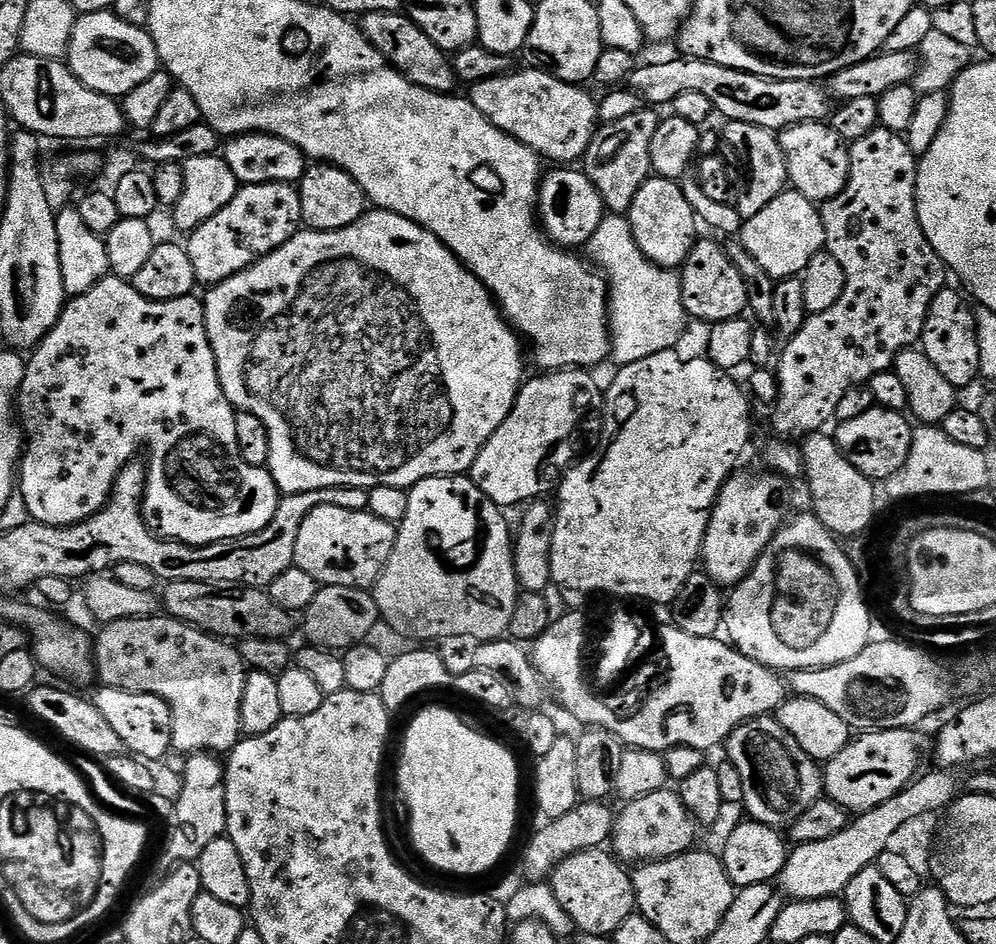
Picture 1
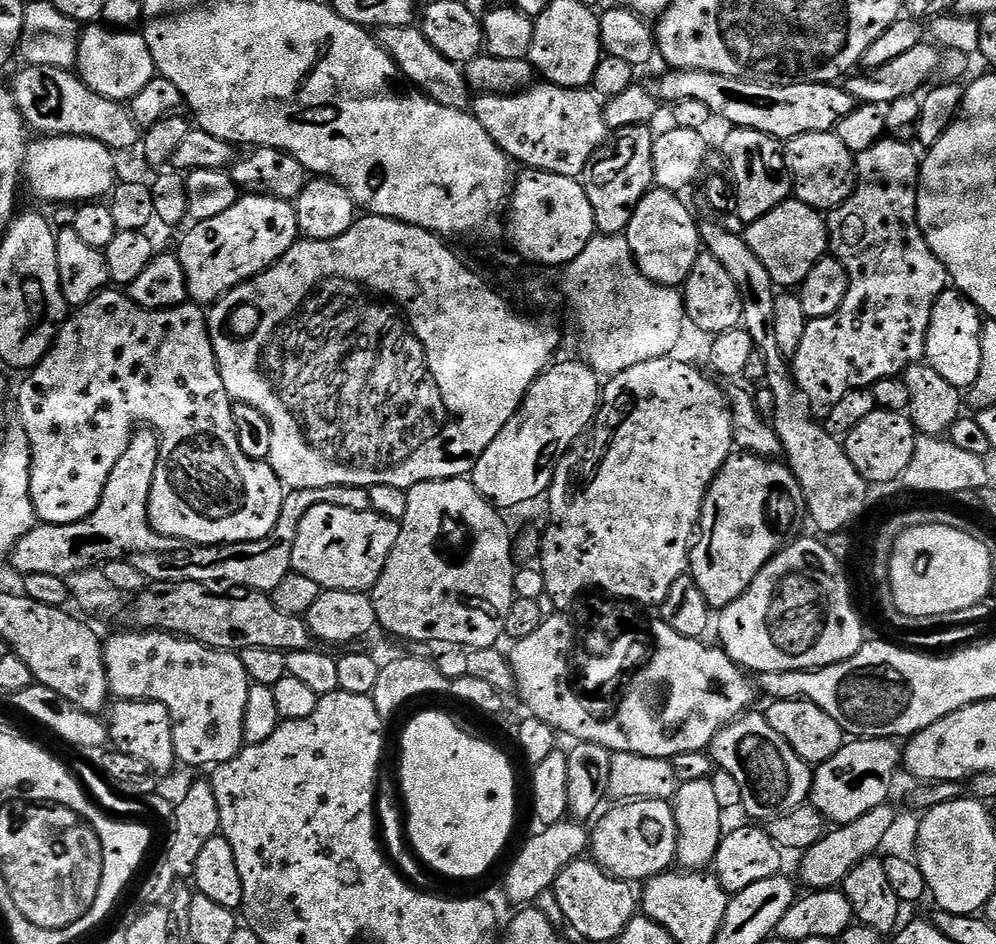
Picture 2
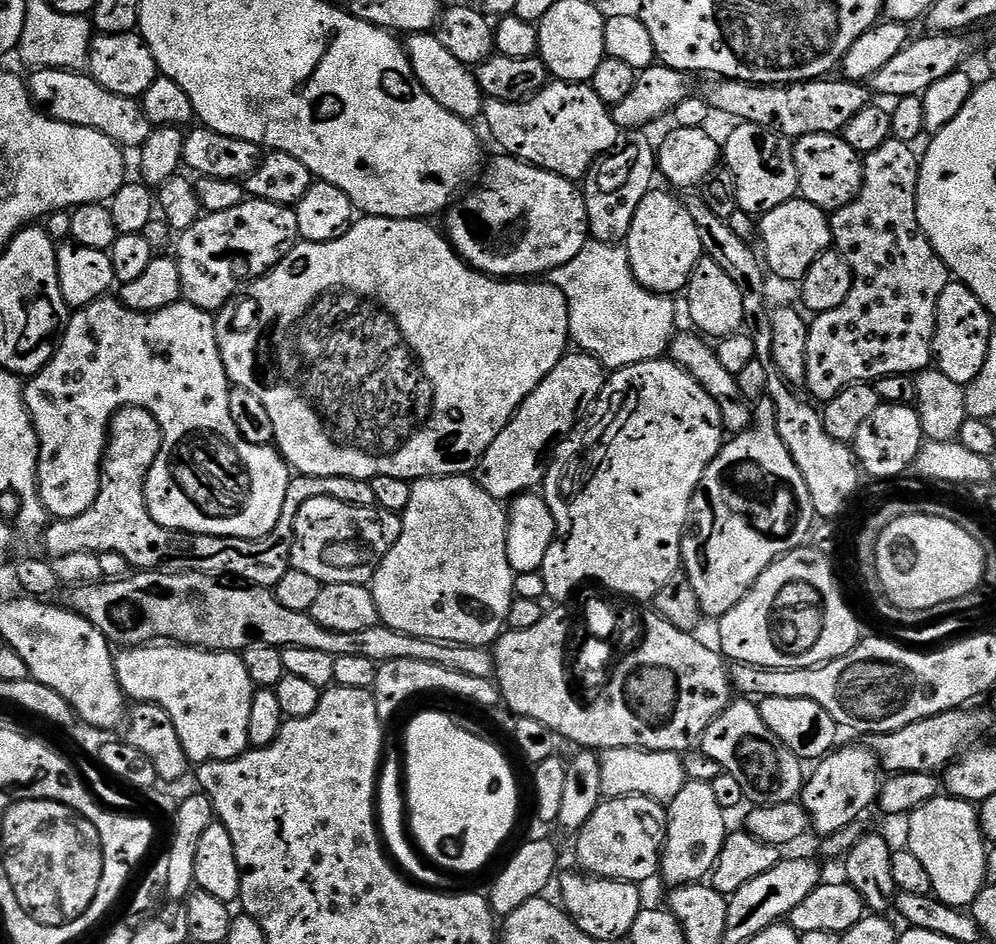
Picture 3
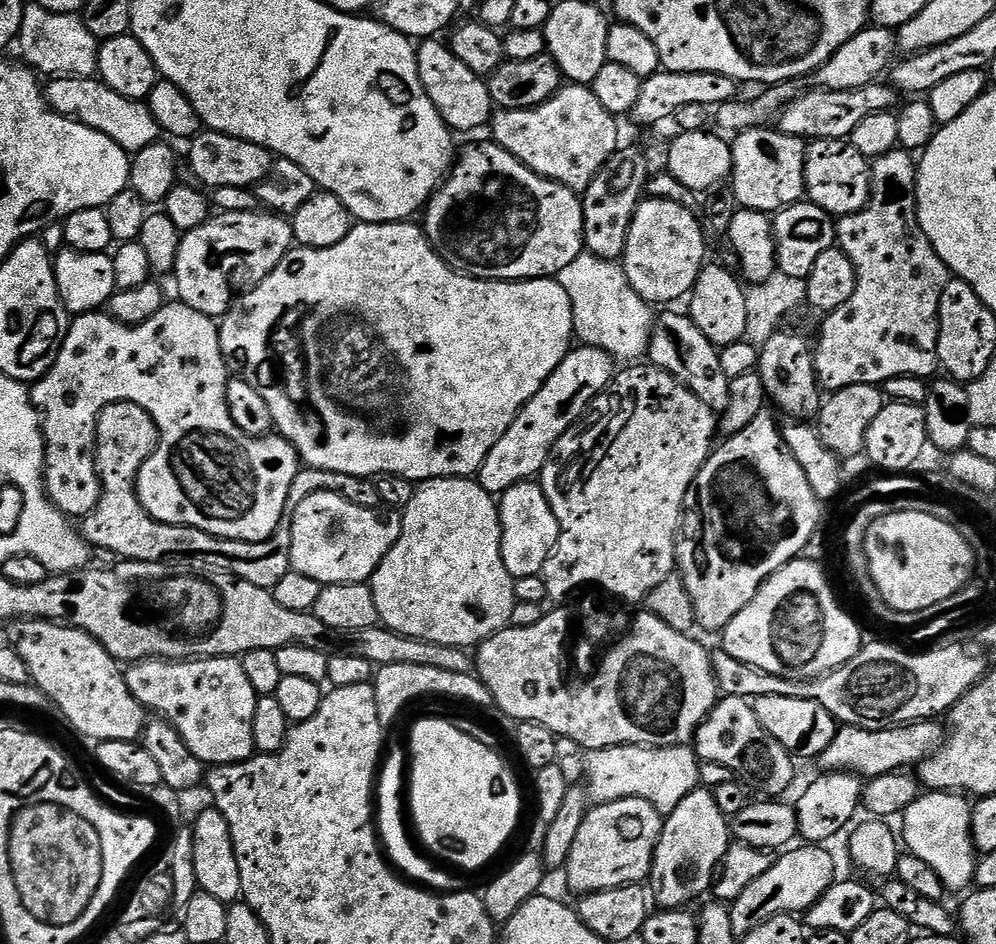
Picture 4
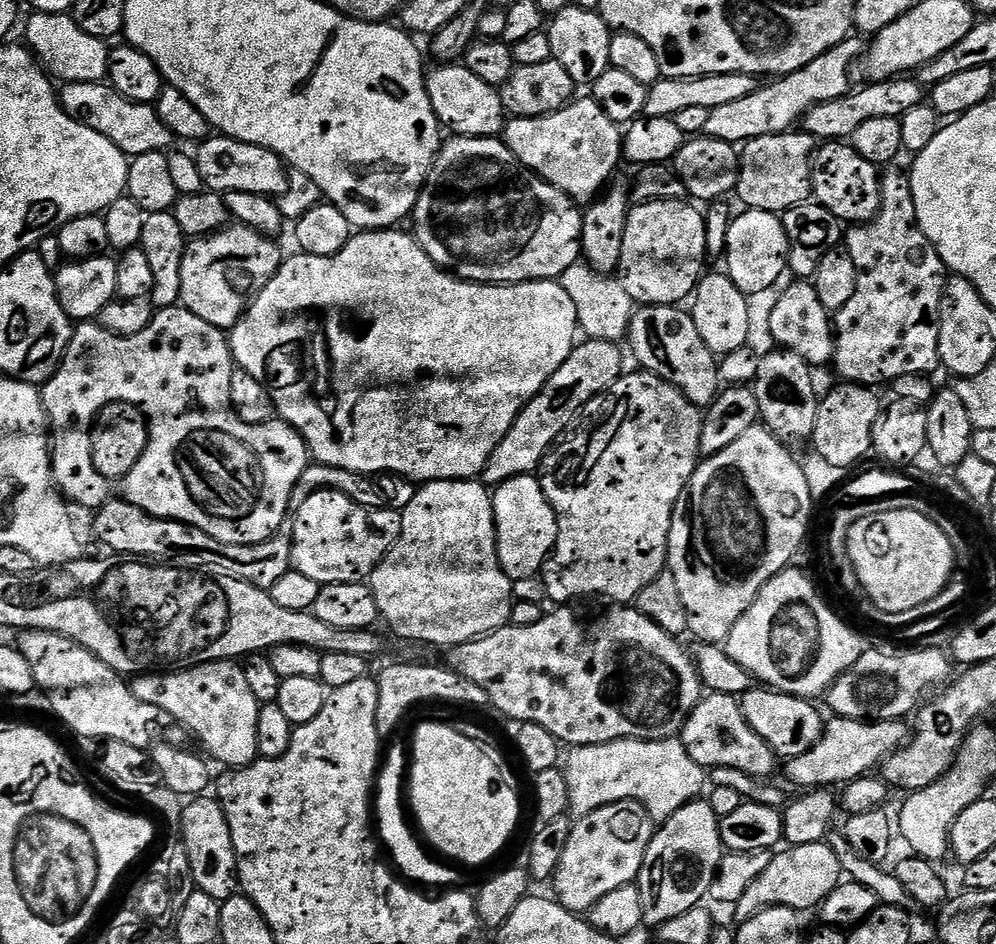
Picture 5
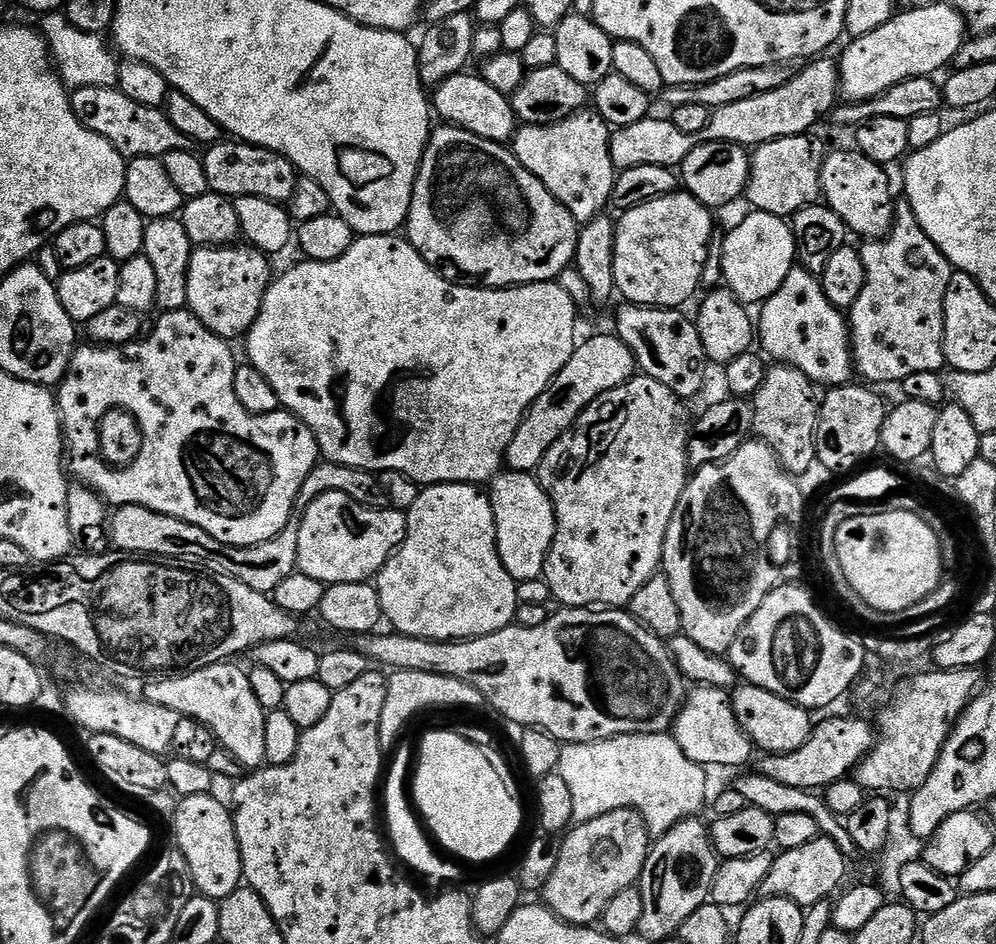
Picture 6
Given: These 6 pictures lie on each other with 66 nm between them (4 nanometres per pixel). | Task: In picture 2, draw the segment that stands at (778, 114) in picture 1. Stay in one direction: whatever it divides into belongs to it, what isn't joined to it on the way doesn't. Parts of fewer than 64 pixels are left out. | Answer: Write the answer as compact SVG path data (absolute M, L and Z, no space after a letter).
M681 68L665 71L655 91L675 106L680 100L698 98L698 102L710 106L713 117L722 119L728 126L753 128L773 136L775 140L787 142L810 132L830 132L855 110L858 101L839 83L819 84L813 80L795 82L773 82L768 78L727 76L717 72Z

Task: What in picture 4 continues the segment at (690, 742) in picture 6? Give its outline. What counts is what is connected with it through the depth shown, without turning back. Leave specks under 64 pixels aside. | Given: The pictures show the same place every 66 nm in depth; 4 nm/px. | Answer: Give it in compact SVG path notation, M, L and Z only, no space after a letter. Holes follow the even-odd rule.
M724 696L717 699L710 714L700 723L696 732L694 751L701 761L720 763L735 773L749 789L765 792L768 798L780 798L796 776L796 764L792 753L787 752L758 722L752 701L746 698ZM796 763L796 764L795 764Z

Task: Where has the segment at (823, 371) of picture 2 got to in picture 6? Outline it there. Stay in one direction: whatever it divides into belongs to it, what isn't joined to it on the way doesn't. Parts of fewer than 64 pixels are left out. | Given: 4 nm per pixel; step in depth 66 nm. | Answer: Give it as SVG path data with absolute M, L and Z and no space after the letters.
M906 202L897 203L896 218L892 221L892 228L888 235L880 237L879 240L869 240L861 243L859 250L862 266L866 266L866 286L862 286L862 294L858 294L858 302L854 302L854 306L846 316L852 338L852 359L855 371L859 375L861 372L865 376L863 379L872 386L877 386L876 384L899 385L906 378L910 378L910 374L923 374L926 370L943 373L946 368L944 362L944 299L946 298L946 286L950 286L950 278L954 271L952 265L938 250L938 246L934 246L934 242L930 242L927 234L920 229L920 223L914 214L914 210Z

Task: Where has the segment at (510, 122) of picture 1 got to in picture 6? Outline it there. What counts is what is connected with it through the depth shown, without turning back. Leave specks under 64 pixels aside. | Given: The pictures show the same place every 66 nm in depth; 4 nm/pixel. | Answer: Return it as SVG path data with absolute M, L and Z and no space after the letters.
M581 110L575 112L570 118L562 122L554 122L550 126L534 126L533 124L523 125L510 141L510 151L516 156L516 161L530 174L534 174L570 210L570 214L583 226L589 224L595 216L609 207L612 199L616 178L618 175L614 162L611 161L610 146L610 125L595 112L595 110Z

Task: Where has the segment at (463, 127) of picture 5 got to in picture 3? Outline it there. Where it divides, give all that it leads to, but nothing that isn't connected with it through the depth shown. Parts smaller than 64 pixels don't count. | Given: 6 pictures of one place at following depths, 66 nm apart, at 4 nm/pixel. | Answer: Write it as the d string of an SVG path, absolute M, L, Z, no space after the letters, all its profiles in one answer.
M427 32L409 35L406 51L417 82L428 91L430 98L434 98L434 102L438 102L438 106L469 122L475 121L475 116L477 119L483 113L486 97L478 86L475 71L469 65L458 62L458 58L454 58L454 54L442 46L439 35Z

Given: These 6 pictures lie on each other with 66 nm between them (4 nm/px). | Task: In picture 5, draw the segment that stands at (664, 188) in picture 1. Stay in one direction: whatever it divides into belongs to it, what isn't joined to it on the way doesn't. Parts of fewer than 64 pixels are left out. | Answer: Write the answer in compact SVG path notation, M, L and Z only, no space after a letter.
M656 200L636 204L629 211L618 279L637 305L676 306L695 293L708 256L705 213L695 207L699 208L684 200Z

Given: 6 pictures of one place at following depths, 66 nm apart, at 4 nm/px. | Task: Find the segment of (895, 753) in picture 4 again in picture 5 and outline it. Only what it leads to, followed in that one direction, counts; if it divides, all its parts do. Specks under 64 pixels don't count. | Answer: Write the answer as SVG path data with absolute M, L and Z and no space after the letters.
M832 718L825 723L822 738L806 754L798 754L787 761L788 776L800 790L828 790L837 784L843 786L861 776L875 773L893 752L899 752L910 739L910 728L904 720L841 720Z

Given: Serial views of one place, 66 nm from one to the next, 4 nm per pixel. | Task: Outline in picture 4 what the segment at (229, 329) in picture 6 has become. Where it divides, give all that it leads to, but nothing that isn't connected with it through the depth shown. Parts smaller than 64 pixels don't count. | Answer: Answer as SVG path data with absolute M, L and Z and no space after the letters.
M267 210L250 212L223 212L213 215L198 230L183 233L178 246L174 277L176 276L176 292L179 303L190 306L190 310L198 310L198 314L206 314L213 318L222 318L231 312L232 305L245 292L254 290L282 262L287 252L294 247L292 239L291 219L277 216Z

